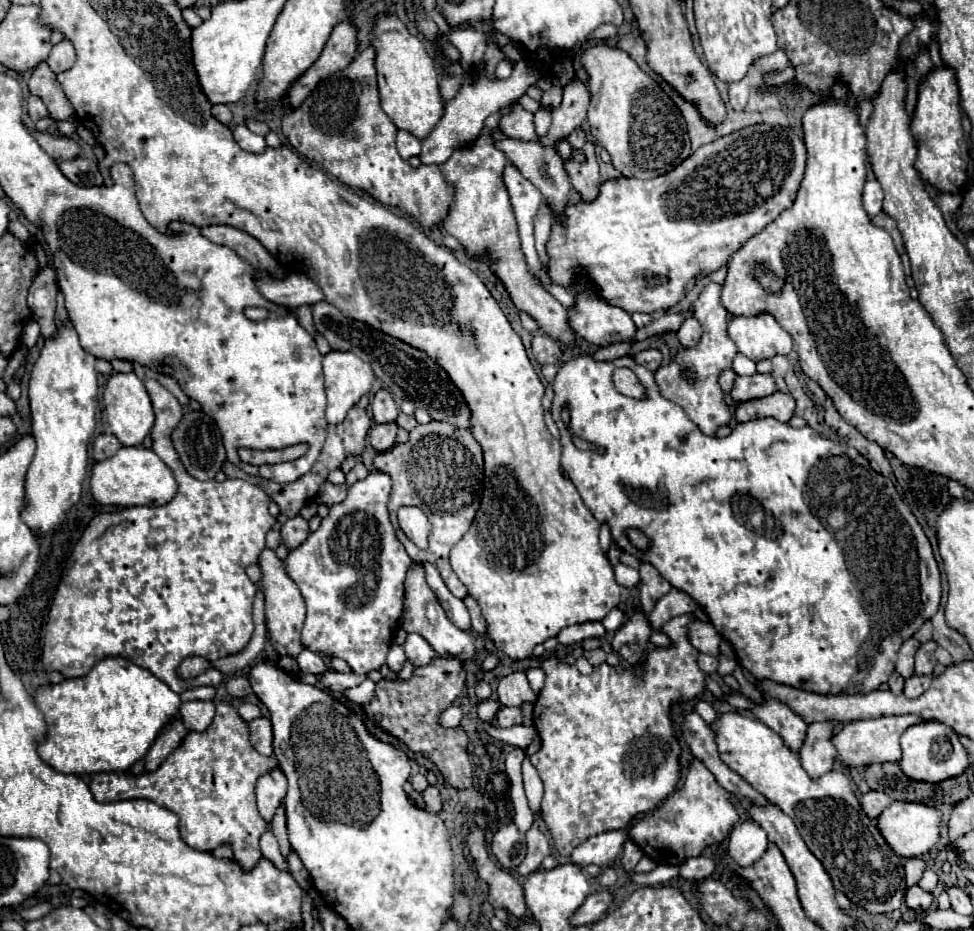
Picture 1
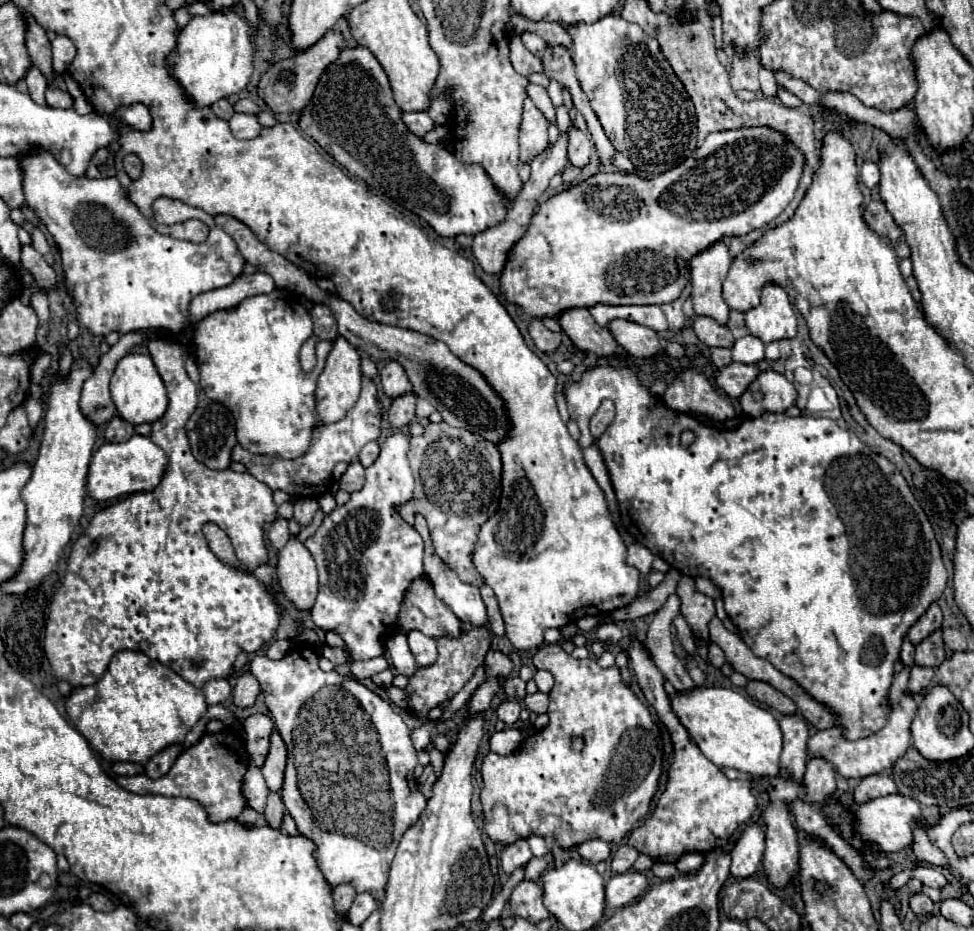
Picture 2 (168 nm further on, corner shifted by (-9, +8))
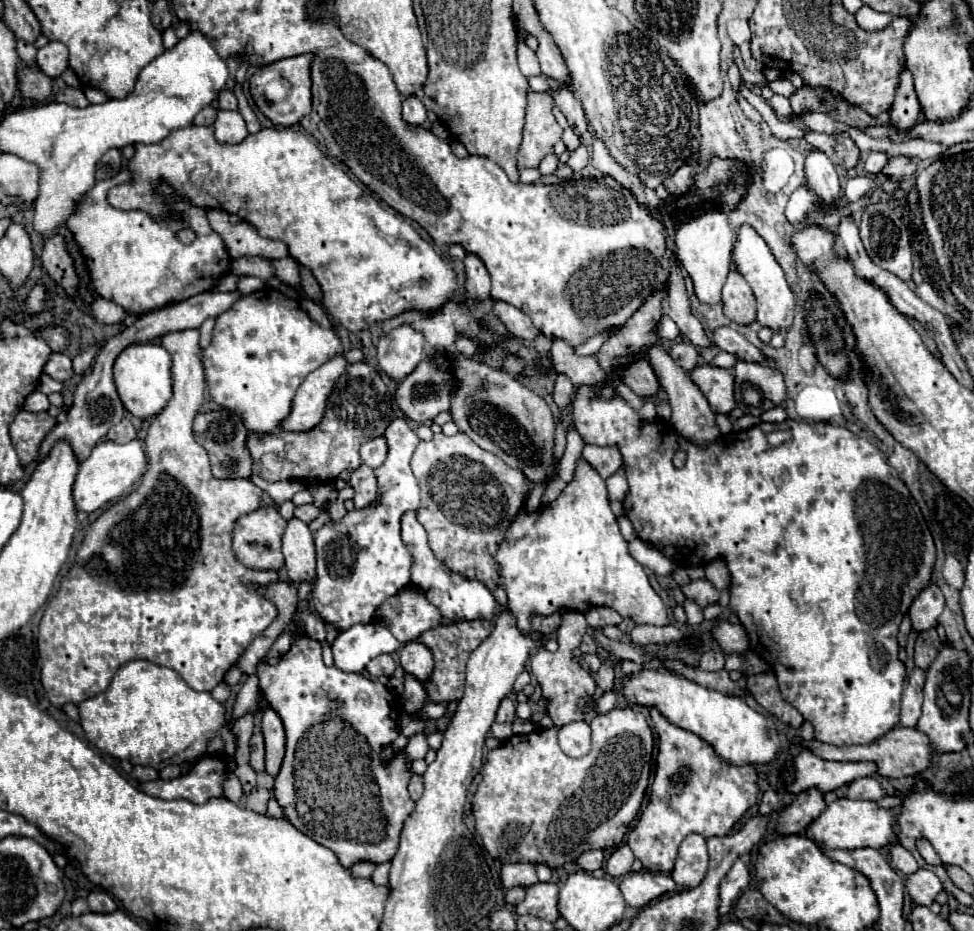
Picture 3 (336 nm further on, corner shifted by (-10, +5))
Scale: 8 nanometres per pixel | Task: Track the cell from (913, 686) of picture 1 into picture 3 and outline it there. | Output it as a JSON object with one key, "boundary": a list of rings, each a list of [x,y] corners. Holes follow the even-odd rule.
{"boundary":[[[914,669],[908,677],[908,685],[902,697],[902,715],[900,723],[904,727],[916,727],[916,721],[922,713],[922,687],[924,687],[926,673],[922,669]]]}

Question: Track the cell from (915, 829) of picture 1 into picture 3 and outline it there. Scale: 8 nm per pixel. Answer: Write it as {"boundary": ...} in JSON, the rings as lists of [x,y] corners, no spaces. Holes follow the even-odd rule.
{"boundary":[[[838,799],[828,805],[806,829],[806,837],[828,849],[856,849],[856,847],[874,847],[880,849],[890,845],[896,839],[896,815],[890,809],[878,807],[874,801],[852,801]]]}

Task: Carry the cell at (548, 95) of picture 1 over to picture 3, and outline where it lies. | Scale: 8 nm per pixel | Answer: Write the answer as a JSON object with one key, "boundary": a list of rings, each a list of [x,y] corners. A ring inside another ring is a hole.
{"boundary":[[[560,85],[558,89],[552,91],[554,95],[554,103],[558,105],[558,109],[564,113],[564,117],[568,119],[570,127],[576,131],[576,135],[582,135],[588,125],[586,125],[586,117],[584,117],[584,109],[580,105],[580,101],[574,97],[572,89],[568,85]]]}

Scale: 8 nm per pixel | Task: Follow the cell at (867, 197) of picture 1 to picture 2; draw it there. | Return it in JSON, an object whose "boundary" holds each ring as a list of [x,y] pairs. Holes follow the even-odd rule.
{"boundary":[[[865,162],[863,166],[861,166],[861,182],[869,188],[869,190],[873,190],[873,188],[877,188],[879,186],[879,166],[875,164],[875,162]]]}

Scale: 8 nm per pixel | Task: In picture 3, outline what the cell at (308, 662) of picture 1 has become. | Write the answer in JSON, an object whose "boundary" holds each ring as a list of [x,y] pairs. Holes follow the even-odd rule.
{"boundary":[[[358,623],[340,631],[334,639],[334,665],[346,673],[360,673],[374,657],[392,653],[398,647],[398,639],[386,627],[378,623]]]}

